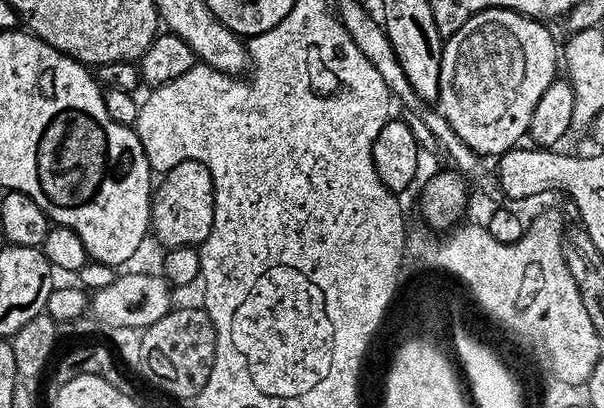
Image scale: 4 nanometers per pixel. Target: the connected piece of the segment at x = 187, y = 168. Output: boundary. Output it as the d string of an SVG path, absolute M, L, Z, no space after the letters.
M186 160L174 167L159 182L154 193L151 232L169 250L184 246L200 247L207 241L214 227L216 210L216 188L207 164L202 161Z

